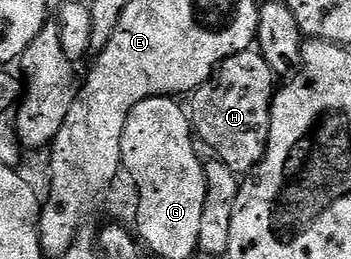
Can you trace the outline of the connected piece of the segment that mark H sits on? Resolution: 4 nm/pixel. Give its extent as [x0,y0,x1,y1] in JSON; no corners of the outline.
[191,48,273,176]

